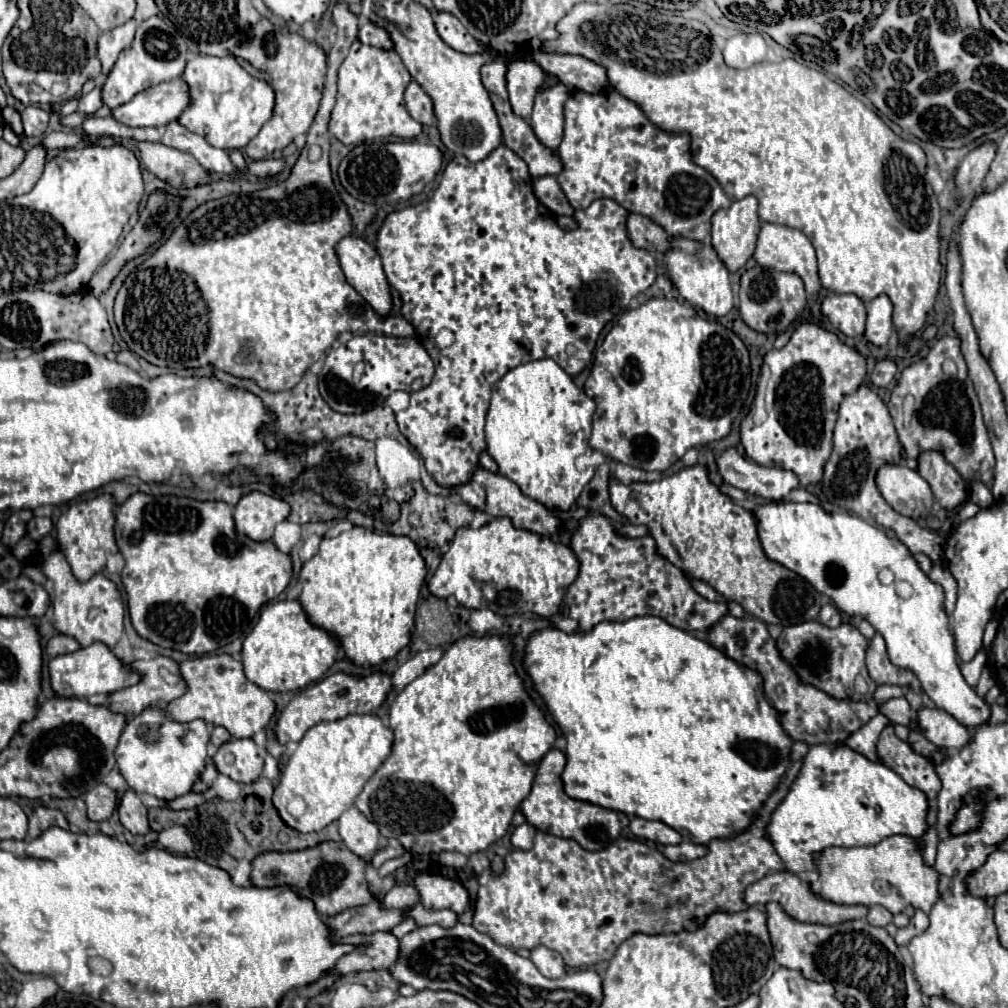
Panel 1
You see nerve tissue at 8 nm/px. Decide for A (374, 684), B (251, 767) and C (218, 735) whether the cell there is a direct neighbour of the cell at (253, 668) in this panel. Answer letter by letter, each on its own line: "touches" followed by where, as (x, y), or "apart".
A: touches (310, 684)
B: apart
C: apart

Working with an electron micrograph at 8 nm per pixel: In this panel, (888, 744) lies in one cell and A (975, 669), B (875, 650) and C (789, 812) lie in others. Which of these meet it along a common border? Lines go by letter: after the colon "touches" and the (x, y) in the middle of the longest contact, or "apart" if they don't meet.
A: apart
B: apart
C: touches (904, 780)

